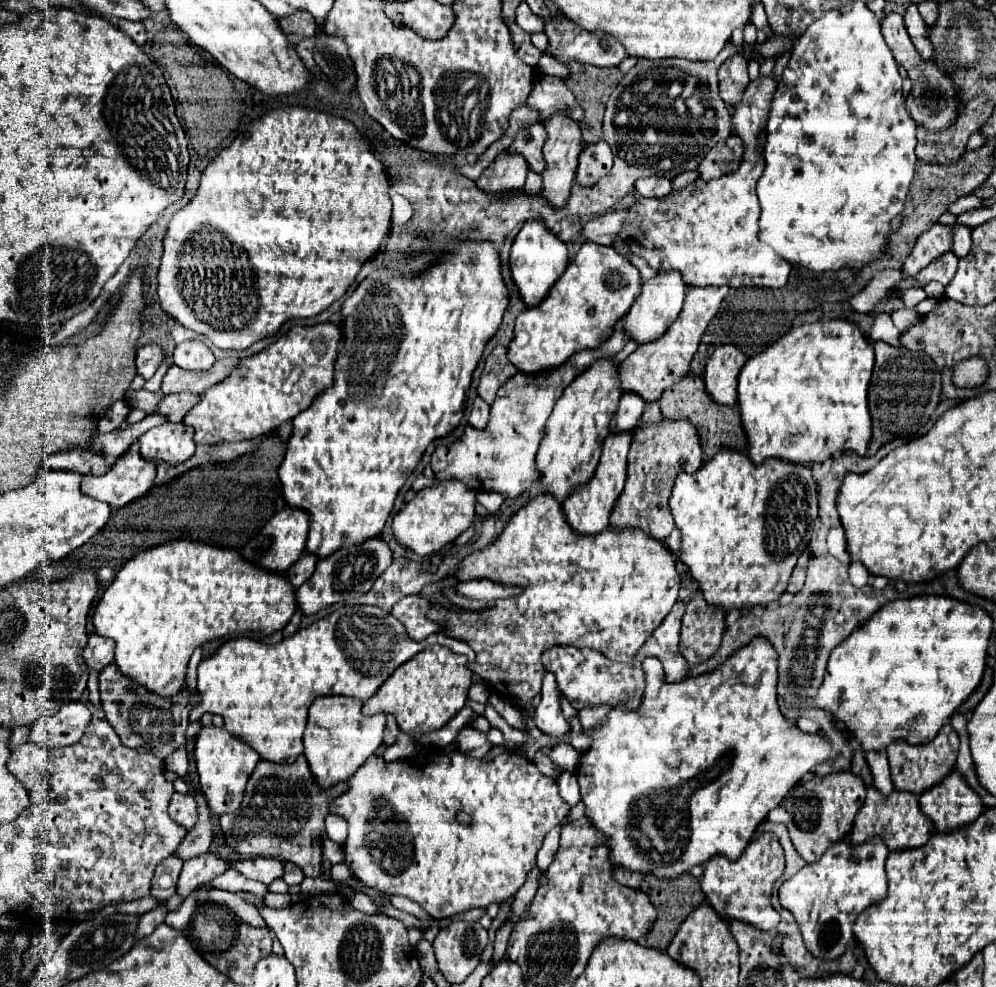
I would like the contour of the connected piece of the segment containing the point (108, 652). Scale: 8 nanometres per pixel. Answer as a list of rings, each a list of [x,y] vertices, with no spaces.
[[[89,634],[87,646],[83,648],[81,656],[89,668],[101,670],[113,662],[113,652],[115,652],[115,642],[111,642],[111,638],[99,638],[97,634]]]

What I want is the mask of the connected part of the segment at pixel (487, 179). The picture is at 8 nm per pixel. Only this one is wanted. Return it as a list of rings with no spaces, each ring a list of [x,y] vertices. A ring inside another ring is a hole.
[[[505,150],[499,154],[493,164],[483,170],[477,180],[477,186],[485,192],[501,192],[501,190],[519,190],[525,184],[529,174],[529,164],[521,154]]]

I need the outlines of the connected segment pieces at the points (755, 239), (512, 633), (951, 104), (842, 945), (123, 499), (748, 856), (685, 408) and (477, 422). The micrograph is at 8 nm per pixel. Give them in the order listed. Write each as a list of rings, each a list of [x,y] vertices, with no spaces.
[[[775,74],[759,76],[757,80],[751,80],[747,88],[741,94],[741,100],[733,106],[733,118],[731,124],[735,128],[735,134],[743,140],[745,150],[741,164],[735,172],[711,180],[707,184],[699,182],[699,186],[687,186],[683,190],[671,192],[663,198],[639,198],[631,210],[639,212],[637,220],[619,234],[615,240],[615,246],[621,254],[633,252],[643,256],[651,268],[655,270],[679,270],[683,274],[683,280],[689,286],[771,286],[781,288],[787,284],[791,276],[791,262],[785,258],[779,258],[771,246],[759,242],[759,200],[755,194],[757,182],[763,176],[763,150],[761,150],[761,124],[767,124],[767,114],[771,112],[771,100],[777,90],[777,78]]]
[[[539,494],[521,506],[495,542],[463,558],[457,578],[493,578],[501,584],[525,588],[515,598],[517,604],[487,608],[483,620],[455,620],[451,618],[455,614],[443,608],[429,612],[429,618],[441,622],[447,636],[465,640],[475,650],[477,660],[469,662],[469,668],[497,694],[511,698],[525,720],[533,716],[529,704],[541,690],[543,650],[569,644],[599,650],[617,662],[631,662],[671,612],[681,588],[677,560],[661,540],[643,534],[643,530],[607,528],[597,536],[579,534],[567,524],[559,502],[547,498],[547,494]]]
[[[889,12],[885,14],[885,18],[881,20],[881,30],[883,30],[883,36],[885,36],[885,42],[887,46],[891,48],[895,60],[907,70],[909,78],[913,80],[913,90],[911,90],[911,96],[907,98],[907,110],[911,114],[911,118],[917,122],[917,124],[923,124],[925,128],[929,130],[943,130],[945,126],[953,124],[955,122],[955,114],[957,114],[957,104],[955,104],[955,88],[951,84],[951,80],[943,74],[943,70],[935,64],[935,62],[929,62],[929,60],[923,60],[919,56],[919,52],[915,50],[907,30],[905,30],[905,24],[903,24],[903,16],[897,14],[897,12]]]
[[[871,838],[871,842],[863,842],[863,846],[851,846],[851,842],[847,840],[835,842],[835,846],[831,846],[817,862],[805,864],[803,870],[799,870],[799,874],[791,876],[781,884],[779,888],[781,906],[793,912],[799,930],[803,934],[805,946],[813,956],[833,960],[845,952],[847,944],[853,940],[853,924],[859,912],[871,906],[873,902],[879,902],[887,892],[887,876],[885,876],[887,854],[889,850],[887,846],[883,846],[883,842],[879,842],[879,838]]]
[[[136,441],[123,454],[123,458],[119,458],[115,462],[115,466],[111,466],[105,474],[101,474],[101,476],[93,476],[93,474],[83,476],[83,482],[81,482],[83,492],[93,496],[93,498],[97,498],[97,500],[107,502],[111,508],[121,508],[121,506],[133,502],[135,498],[143,496],[153,486],[153,482],[155,482],[155,466],[157,464],[151,462],[151,460],[145,460],[139,453],[139,444]]]
[[[763,832],[759,834],[759,838],[749,842],[743,856],[735,862],[729,862],[725,856],[713,856],[705,864],[701,888],[709,898],[711,906],[725,920],[737,918],[759,930],[773,930],[781,922],[781,916],[771,906],[771,890],[775,880],[781,878],[783,868],[785,868],[785,856],[779,840],[771,832]]]
[[[681,378],[675,386],[667,388],[661,394],[659,406],[661,406],[663,418],[689,418],[697,426],[705,460],[711,458],[711,454],[719,452],[723,446],[733,446],[735,450],[745,450],[747,446],[747,436],[741,424],[739,406],[723,406],[713,402],[705,390],[703,378]]]
[[[477,396],[473,402],[471,416],[469,416],[469,424],[475,428],[485,428],[487,422],[489,422],[489,406],[487,406],[487,402],[483,402],[483,398]]]

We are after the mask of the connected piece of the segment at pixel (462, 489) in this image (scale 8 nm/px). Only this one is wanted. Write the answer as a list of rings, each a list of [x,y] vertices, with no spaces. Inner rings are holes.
[[[449,478],[437,482],[435,486],[423,488],[415,494],[411,502],[403,506],[403,510],[393,518],[393,534],[395,538],[413,550],[419,556],[431,556],[439,552],[445,544],[453,542],[461,532],[465,532],[475,520],[475,492],[459,482],[457,478]]]

